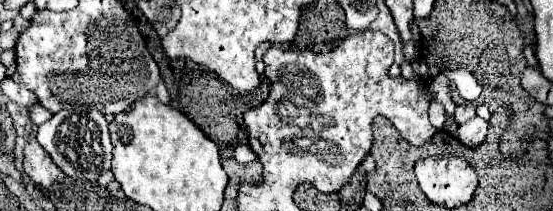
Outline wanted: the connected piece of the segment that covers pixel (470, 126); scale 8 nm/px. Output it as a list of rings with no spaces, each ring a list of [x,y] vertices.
[[[475,116],[469,122],[459,126],[459,140],[465,146],[475,148],[475,146],[481,146],[485,142],[487,132],[489,132],[489,120],[483,120],[483,118]]]

